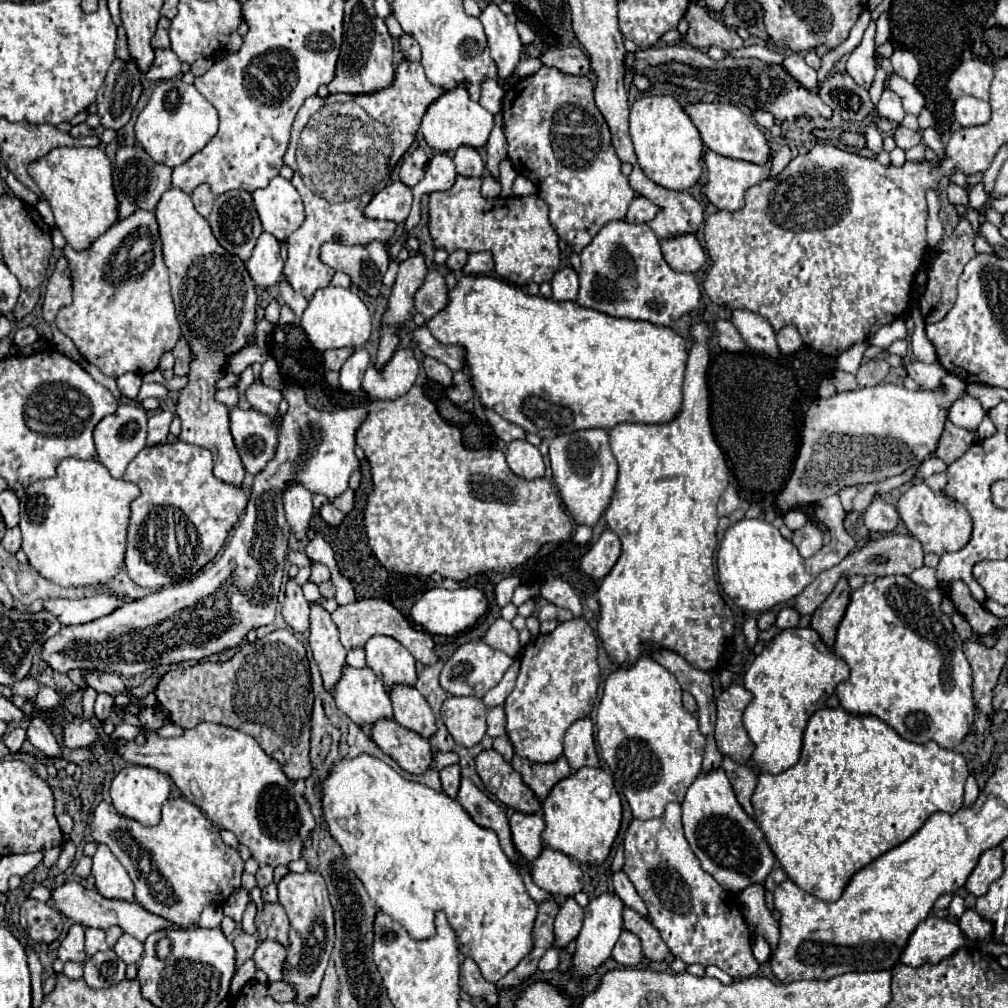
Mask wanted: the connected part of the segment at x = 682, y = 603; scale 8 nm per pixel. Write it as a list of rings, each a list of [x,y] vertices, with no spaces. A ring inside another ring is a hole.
[[[703,323],[693,325],[691,331],[695,335],[695,345],[689,349],[681,413],[671,423],[619,423],[609,431],[611,451],[619,463],[619,479],[605,511],[605,521],[621,539],[623,551],[599,587],[601,611],[597,633],[607,655],[617,667],[631,667],[641,655],[647,655],[657,647],[675,651],[695,669],[711,671],[719,663],[725,643],[735,635],[735,619],[717,589],[713,569],[713,553],[717,547],[715,533],[719,521],[715,505],[727,487],[729,469],[723,451],[715,443],[709,423],[709,393],[705,375],[709,367],[707,337],[711,331]],[[715,615],[719,615],[723,621],[717,629],[711,629],[709,619]]]

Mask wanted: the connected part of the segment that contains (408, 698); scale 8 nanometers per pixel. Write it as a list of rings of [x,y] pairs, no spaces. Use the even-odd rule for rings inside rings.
[[[399,683],[391,687],[389,697],[393,705],[393,717],[399,725],[419,733],[425,739],[429,739],[437,731],[429,703],[415,687],[407,687],[405,683]]]

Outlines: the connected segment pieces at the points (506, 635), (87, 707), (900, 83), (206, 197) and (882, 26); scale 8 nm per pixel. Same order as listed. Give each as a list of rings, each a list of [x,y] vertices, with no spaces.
[[[501,617],[495,619],[495,623],[489,627],[489,631],[483,637],[483,641],[487,645],[491,645],[493,649],[505,651],[511,657],[515,657],[519,653],[519,649],[521,649],[521,645],[519,645],[519,631],[511,625],[511,621],[501,619]]]
[[[87,687],[85,689],[85,695],[83,695],[83,719],[93,719],[93,703],[95,703],[95,697],[97,697],[97,693],[95,693],[95,689],[91,689],[91,687]]]
[[[893,73],[889,77],[889,89],[895,91],[901,97],[905,113],[913,113],[913,115],[921,113],[925,101],[923,101],[923,95],[917,91],[917,87],[913,83],[909,83],[907,79],[903,79],[897,73]]]
[[[201,183],[199,187],[195,187],[195,191],[191,193],[191,199],[193,199],[193,205],[195,209],[207,217],[211,213],[211,207],[215,203],[215,195],[211,193],[211,187],[207,187],[207,183]]]
[[[881,13],[877,19],[877,35],[875,35],[875,43],[883,45],[889,39],[889,19],[887,13]]]

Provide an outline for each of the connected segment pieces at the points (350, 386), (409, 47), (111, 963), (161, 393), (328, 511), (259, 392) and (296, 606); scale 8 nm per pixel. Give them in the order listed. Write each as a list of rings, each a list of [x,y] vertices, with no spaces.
[[[357,349],[347,361],[345,365],[341,367],[341,377],[339,377],[339,383],[341,383],[341,389],[343,391],[349,391],[349,393],[357,393],[361,389],[361,379],[363,379],[363,373],[365,369],[369,367],[369,353],[367,349]]]
[[[403,35],[399,39],[399,49],[407,61],[419,61],[421,59],[421,49],[419,43],[411,35]]]
[[[113,949],[89,957],[83,963],[83,967],[85,967],[83,979],[93,989],[103,989],[125,979],[125,963],[115,955]]]
[[[143,383],[143,385],[141,385],[141,391],[139,391],[139,401],[147,399],[147,397],[157,397],[157,399],[161,399],[161,397],[165,397],[165,395],[167,395],[167,389],[165,389],[163,385],[159,385],[159,383]]]
[[[329,503],[329,505],[325,505],[325,507],[321,509],[321,519],[323,519],[327,525],[331,525],[331,527],[339,527],[339,525],[343,523],[345,515],[343,515],[333,503]]]
[[[253,383],[247,393],[245,393],[245,399],[249,401],[249,405],[259,411],[259,413],[265,413],[269,417],[273,417],[273,413],[277,415],[279,411],[279,403],[281,403],[281,391],[279,389],[271,389],[263,383]]]
[[[289,579],[285,585],[285,601],[281,609],[285,621],[299,633],[305,633],[309,629],[309,607],[307,599],[303,597],[301,587],[295,583],[295,579]]]

